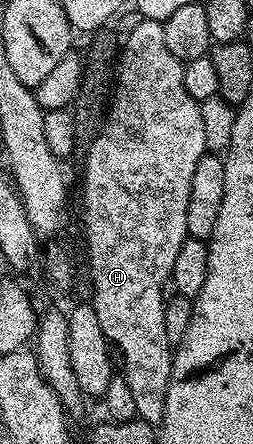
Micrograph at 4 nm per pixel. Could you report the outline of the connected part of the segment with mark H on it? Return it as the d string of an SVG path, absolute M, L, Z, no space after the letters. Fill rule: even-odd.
M141 19L130 29L129 36L123 39L123 46L119 51L119 62L115 68L113 98L109 105L109 114L105 116L105 126L101 128L95 141L83 155L83 159L85 159L85 188L81 191L81 199L85 202L85 255L89 258L89 279L93 282L91 302L99 317L99 325L103 325L105 338L115 348L120 366L121 363L125 366L123 374L131 389L131 398L135 401L137 418L154 425L159 425L165 416L167 385L171 381L171 373L173 372L174 348L169 346L167 328L163 326L163 313L167 298L165 287L167 291L167 284L175 269L175 257L178 256L179 249L183 249L183 241L189 238L187 205L191 201L191 177L195 177L195 165L199 165L199 161L207 154L201 104L195 97L191 97L191 93L187 93L187 85L183 85L185 64L175 57L175 53L171 53L171 49L167 49L167 41L163 37L164 28L164 22L160 19Z

